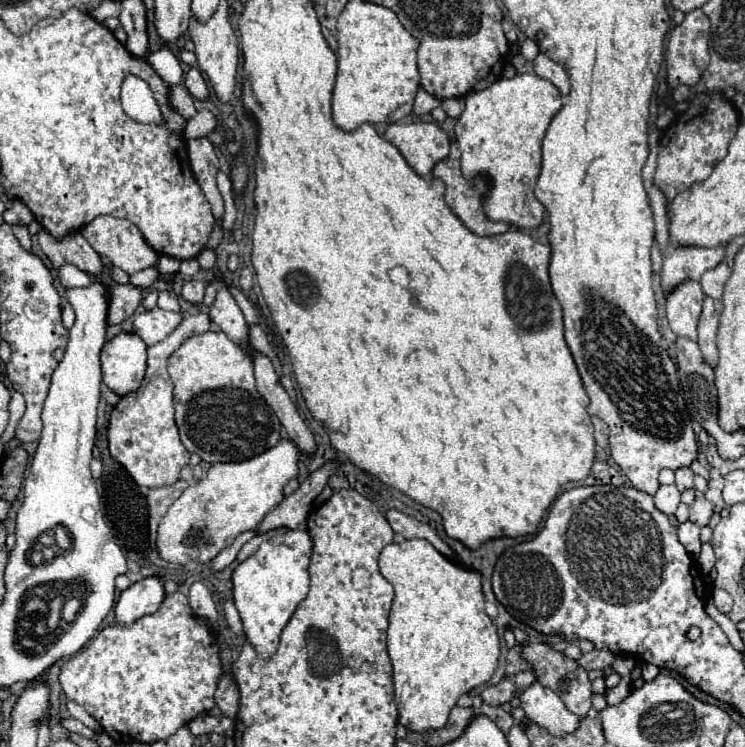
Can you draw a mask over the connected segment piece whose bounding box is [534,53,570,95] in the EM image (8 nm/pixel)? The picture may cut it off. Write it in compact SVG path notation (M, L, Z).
M538 53L538 57L534 59L534 73L542 79L548 79L550 83L554 83L562 95L568 95L570 93L570 81L568 81L568 75L564 71L562 65L554 63L552 59L548 59L546 55Z

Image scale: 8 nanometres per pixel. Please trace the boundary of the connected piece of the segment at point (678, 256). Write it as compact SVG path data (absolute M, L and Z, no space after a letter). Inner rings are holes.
M724 245L706 249L706 247L672 247L668 249L668 253L664 255L664 265L660 271L660 285L664 295L672 293L680 283L694 279L698 281L702 277L702 273L706 273L708 269L714 269L714 265L718 265L724 259Z

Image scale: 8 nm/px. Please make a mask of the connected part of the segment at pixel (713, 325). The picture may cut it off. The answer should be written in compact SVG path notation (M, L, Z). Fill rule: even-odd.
M706 297L704 309L702 309L702 315L700 315L700 325L698 325L698 345L704 353L704 359L712 367L716 367L716 363L718 363L716 331L718 331L718 315L714 311L714 301L710 301L710 297Z

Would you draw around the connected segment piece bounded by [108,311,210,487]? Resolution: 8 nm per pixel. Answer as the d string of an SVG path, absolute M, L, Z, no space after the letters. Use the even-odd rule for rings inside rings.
M200 311L198 315L188 315L172 335L168 335L164 341L148 347L148 369L142 385L128 393L126 397L120 397L116 407L110 413L110 425L108 425L108 449L112 459L122 465L128 475L136 481L140 487L166 487L178 481L180 469L188 465L190 453L184 449L178 427L174 421L174 403L172 403L172 379L166 371L170 355L192 335L206 333L210 327L208 313Z

